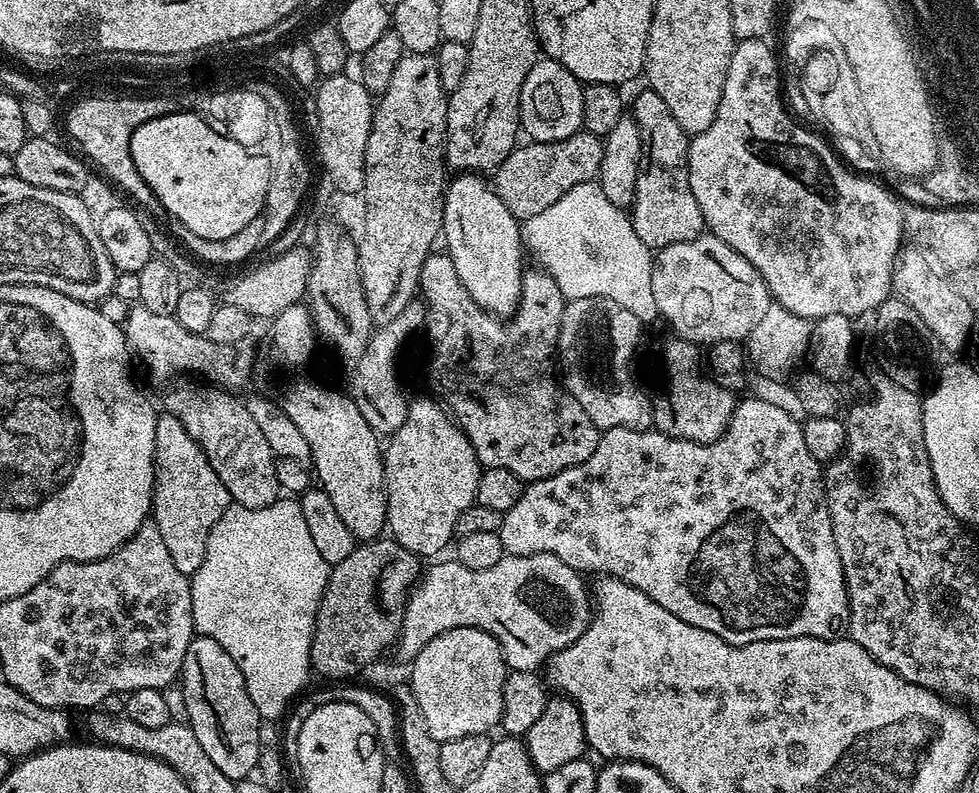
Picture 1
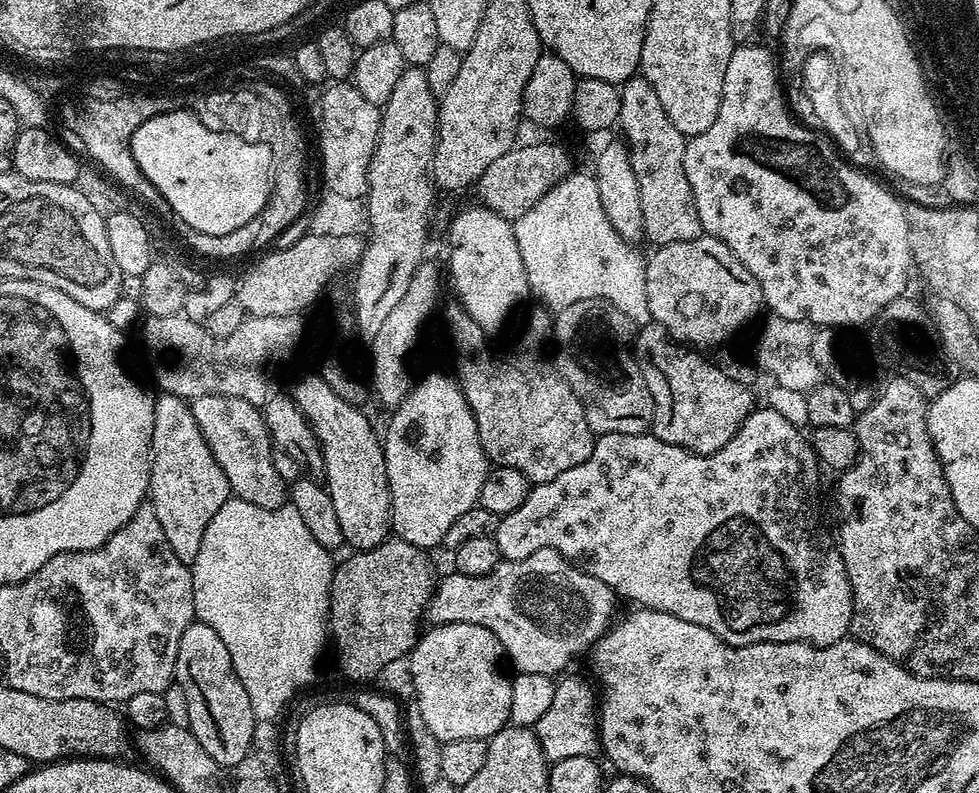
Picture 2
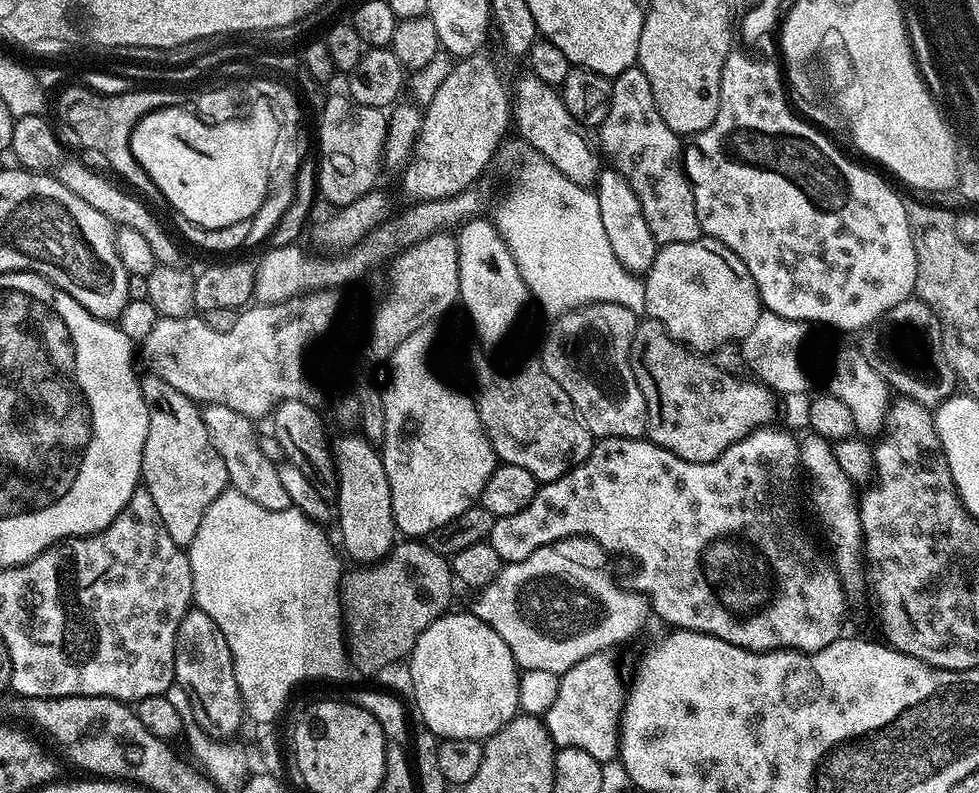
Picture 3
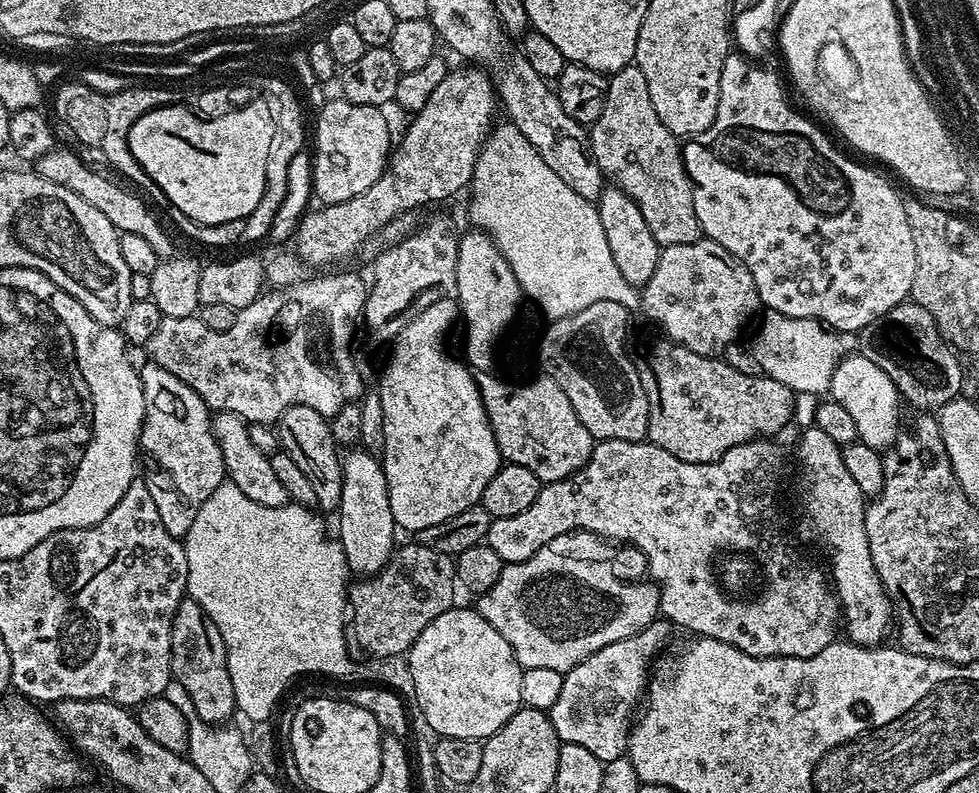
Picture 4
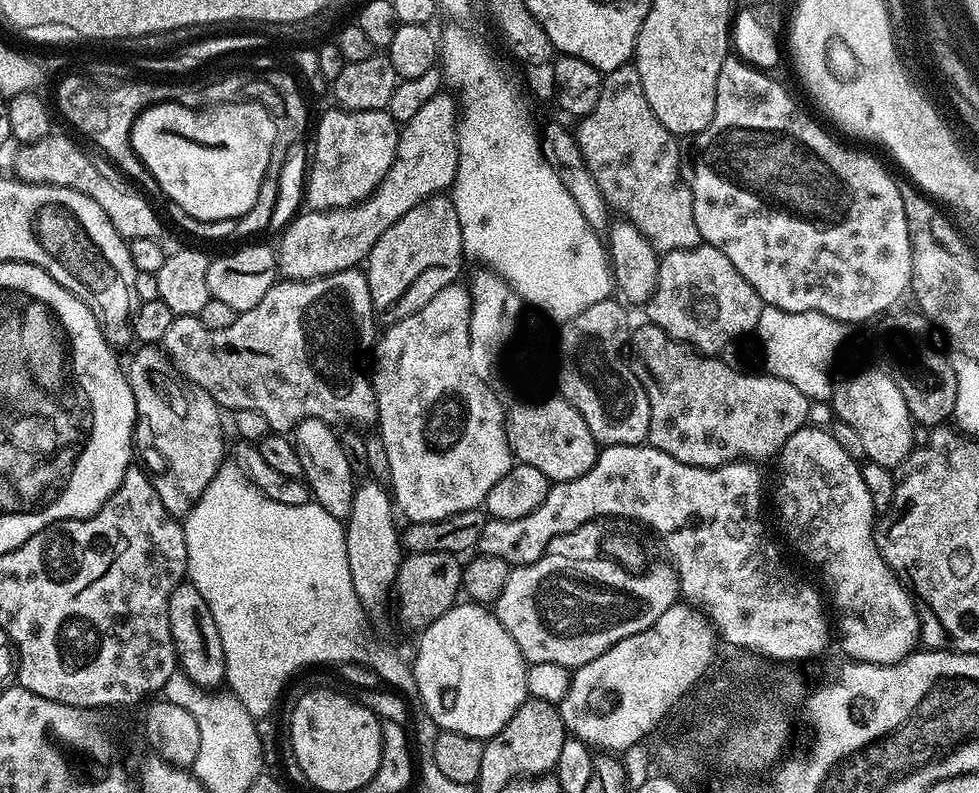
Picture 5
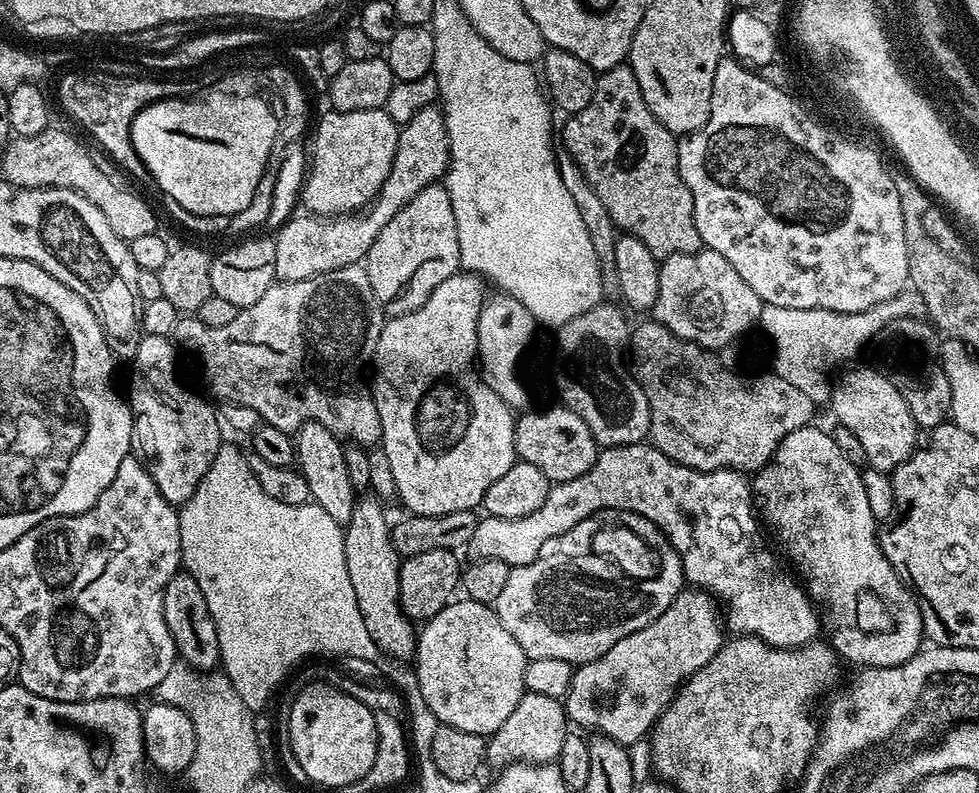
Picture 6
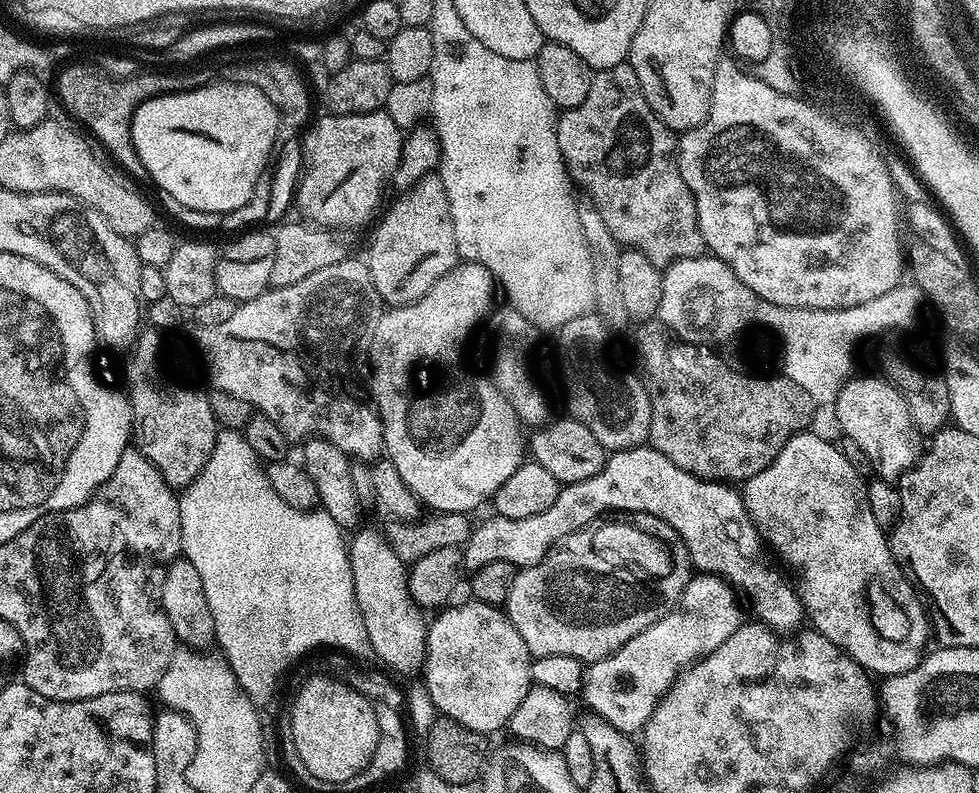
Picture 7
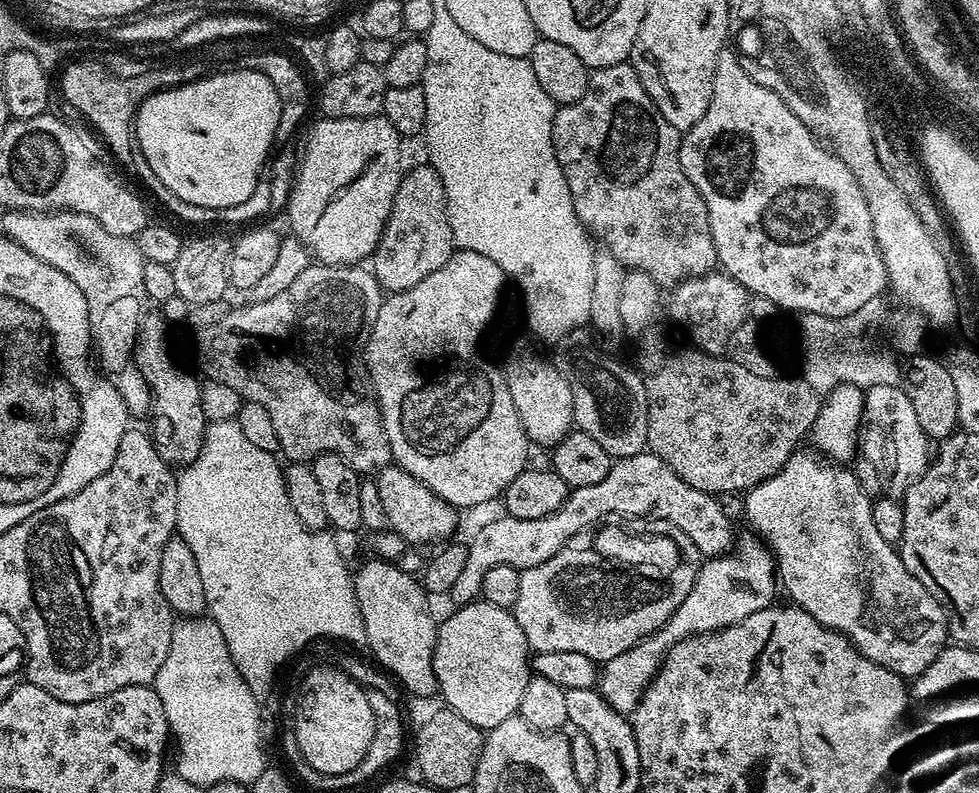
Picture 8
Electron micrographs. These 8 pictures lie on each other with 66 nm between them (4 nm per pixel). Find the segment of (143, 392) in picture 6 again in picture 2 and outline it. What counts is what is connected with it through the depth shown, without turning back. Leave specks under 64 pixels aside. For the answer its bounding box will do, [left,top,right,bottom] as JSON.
[148,394,232,566]

